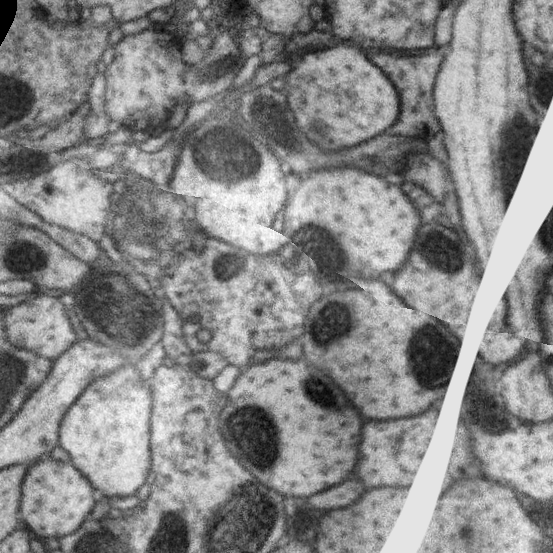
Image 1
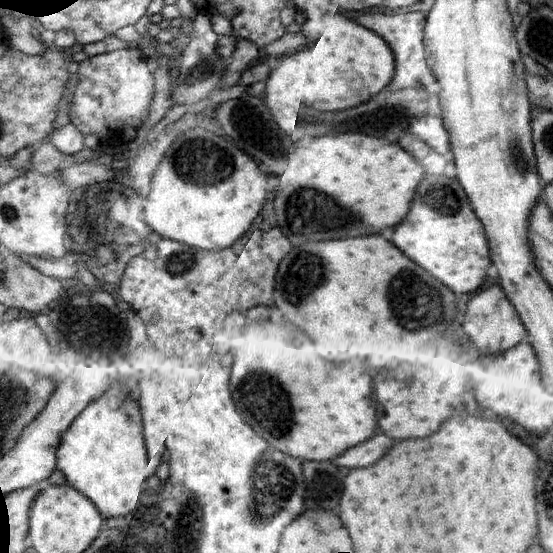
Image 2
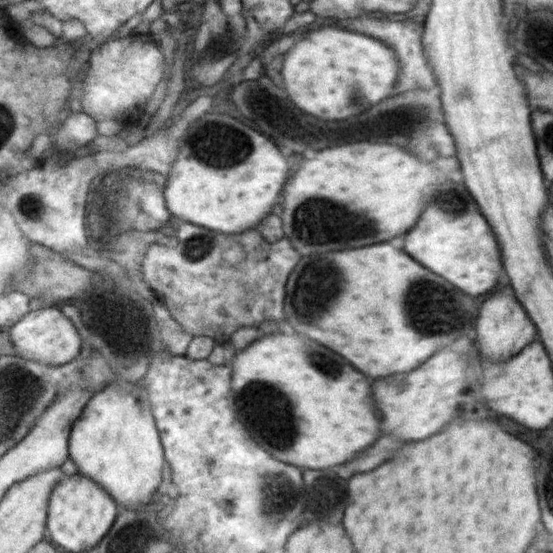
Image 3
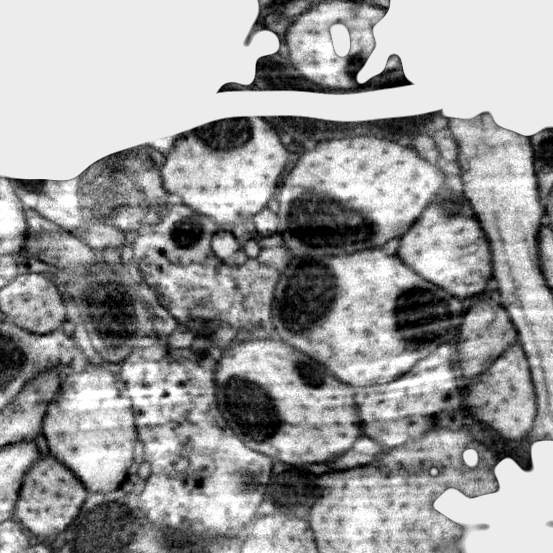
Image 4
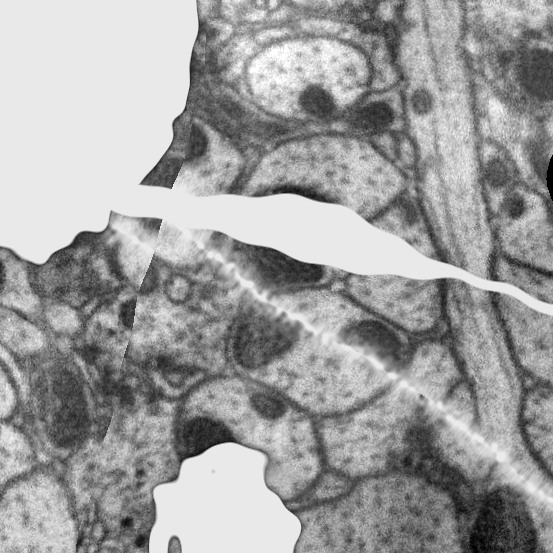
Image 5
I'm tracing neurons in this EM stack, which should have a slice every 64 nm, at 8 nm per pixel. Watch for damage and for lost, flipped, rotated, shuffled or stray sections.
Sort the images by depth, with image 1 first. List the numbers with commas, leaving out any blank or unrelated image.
1, 2, 3, 4, 5

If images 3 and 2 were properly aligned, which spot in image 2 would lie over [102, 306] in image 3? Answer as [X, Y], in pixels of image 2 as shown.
[77, 318]

